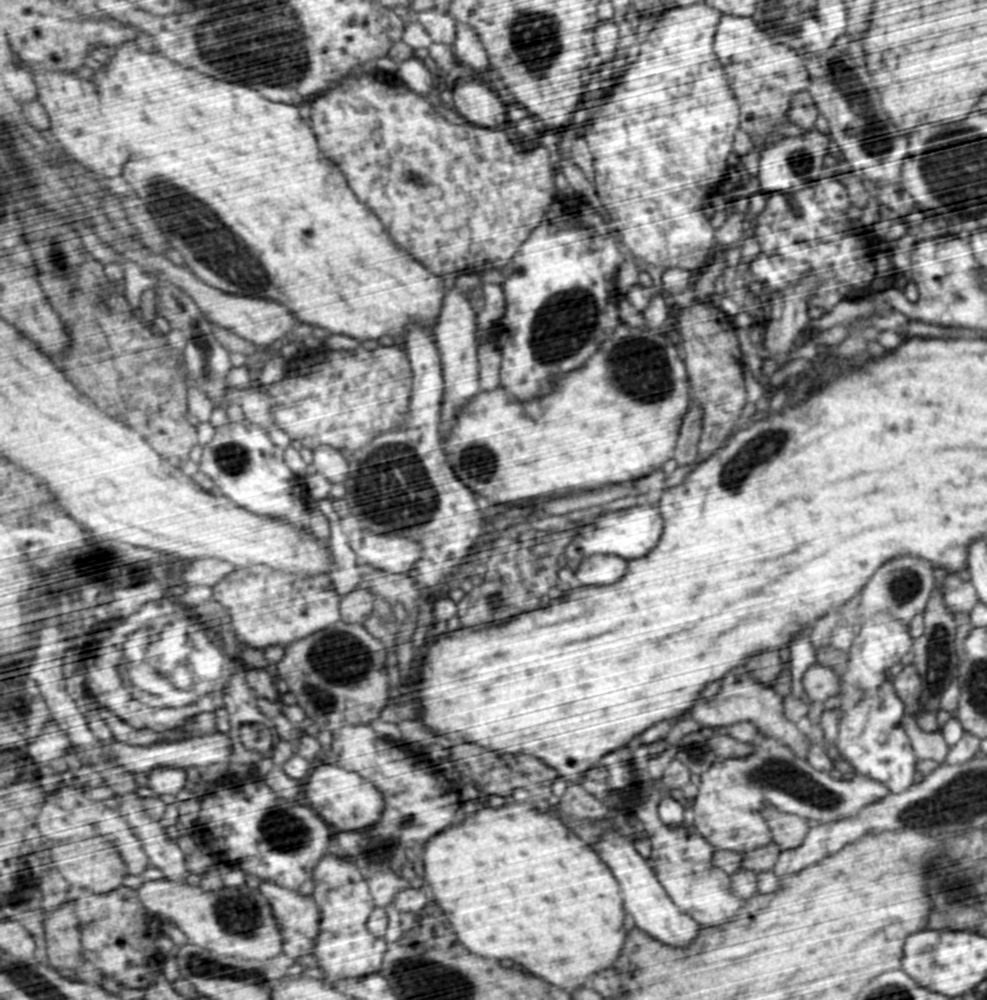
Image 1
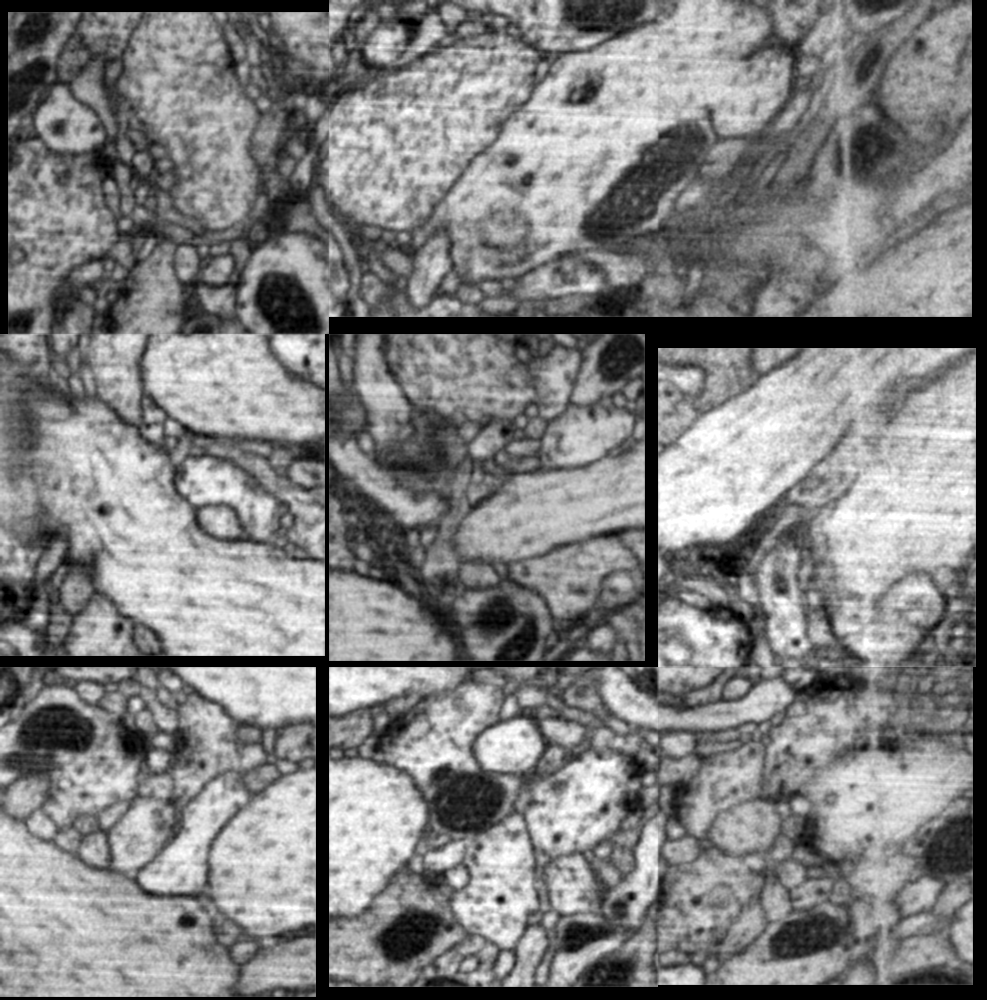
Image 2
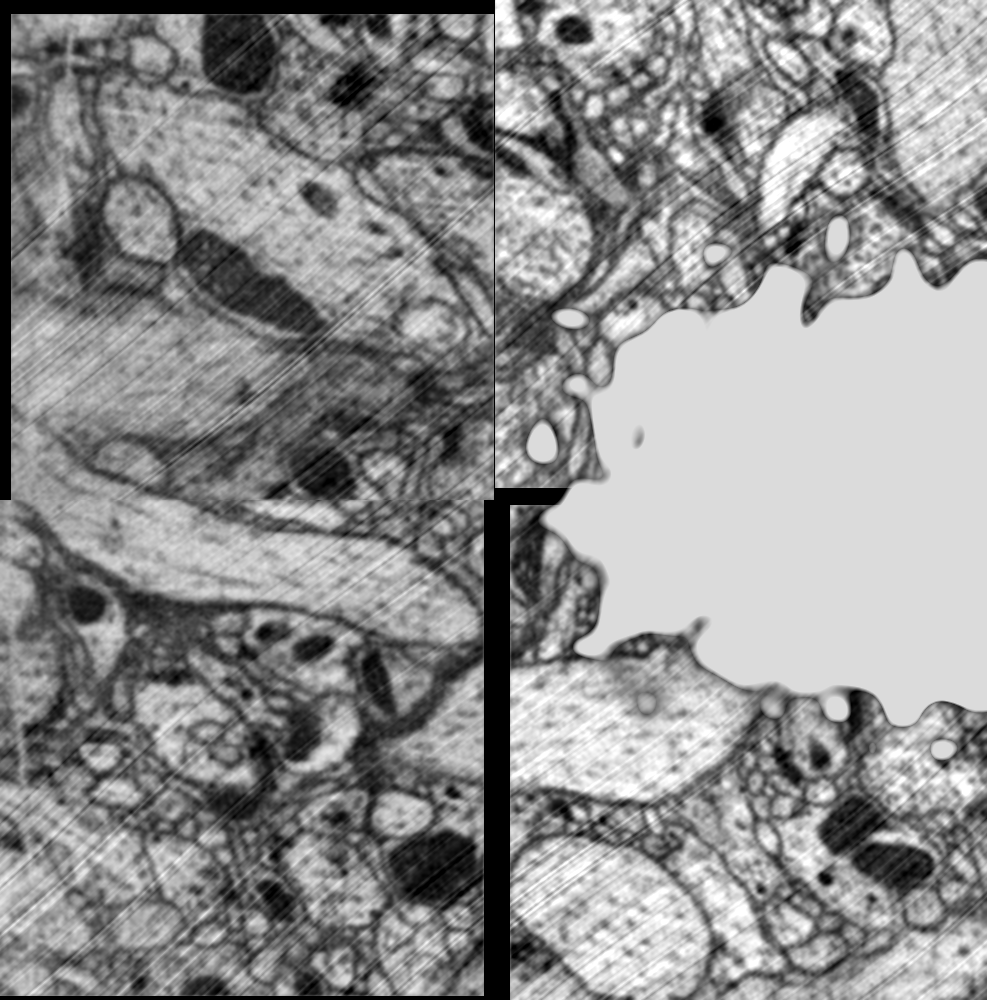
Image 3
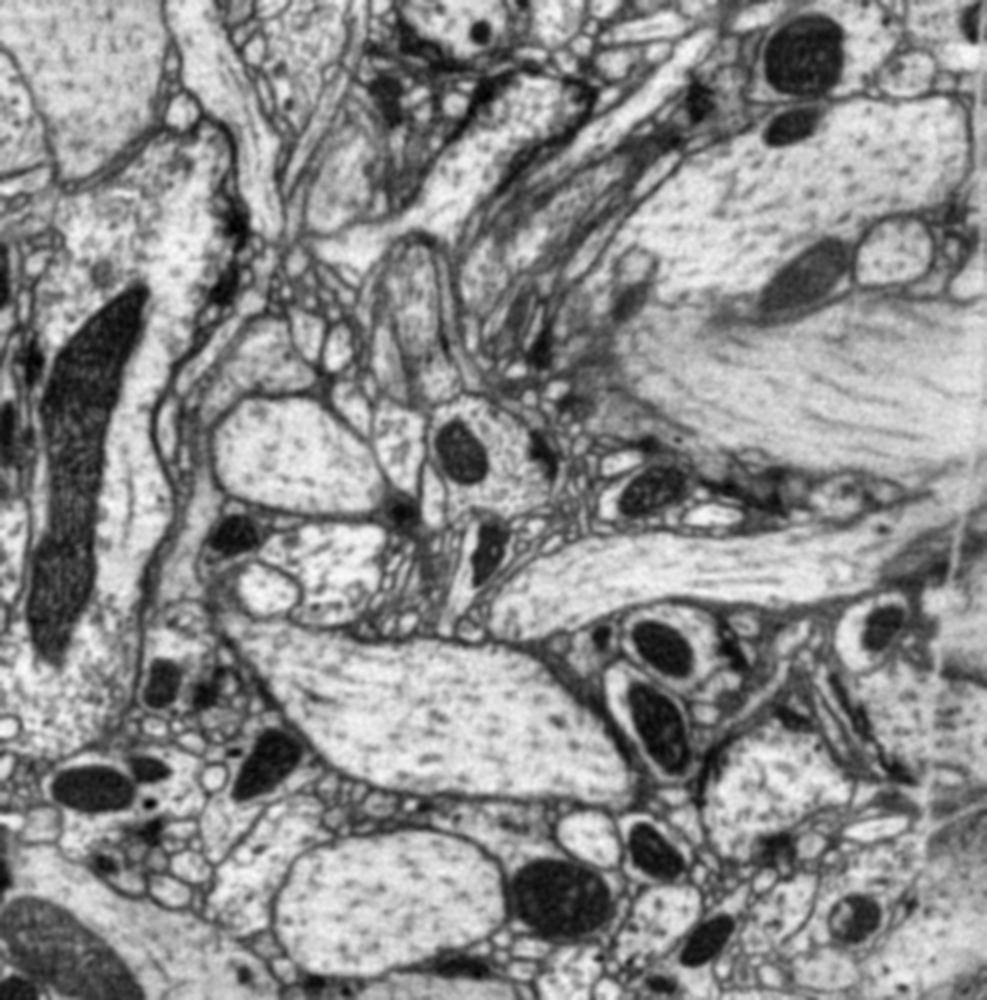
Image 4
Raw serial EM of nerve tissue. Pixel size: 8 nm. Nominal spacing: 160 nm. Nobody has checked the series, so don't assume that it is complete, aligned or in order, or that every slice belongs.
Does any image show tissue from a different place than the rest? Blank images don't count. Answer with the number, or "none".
none

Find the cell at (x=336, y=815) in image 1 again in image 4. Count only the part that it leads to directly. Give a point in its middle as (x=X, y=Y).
(x=592, y=839)

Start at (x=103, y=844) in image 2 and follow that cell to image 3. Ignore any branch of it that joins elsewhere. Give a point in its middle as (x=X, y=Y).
(x=828, y=949)

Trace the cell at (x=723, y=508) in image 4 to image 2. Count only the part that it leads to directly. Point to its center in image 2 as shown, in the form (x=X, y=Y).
(x=580, y=436)

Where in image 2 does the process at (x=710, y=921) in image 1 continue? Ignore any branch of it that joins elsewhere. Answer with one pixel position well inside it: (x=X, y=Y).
(x=147, y=826)

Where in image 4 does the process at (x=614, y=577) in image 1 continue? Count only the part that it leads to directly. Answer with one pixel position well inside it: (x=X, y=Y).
(x=265, y=593)

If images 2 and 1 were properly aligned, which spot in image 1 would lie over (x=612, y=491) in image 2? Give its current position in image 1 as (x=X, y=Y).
(x=217, y=524)

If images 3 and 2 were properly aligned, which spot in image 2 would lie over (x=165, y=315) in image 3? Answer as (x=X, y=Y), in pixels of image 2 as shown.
(x=726, y=186)

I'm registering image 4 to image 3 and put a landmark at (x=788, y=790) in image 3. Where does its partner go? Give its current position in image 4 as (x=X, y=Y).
(x=186, y=733)

